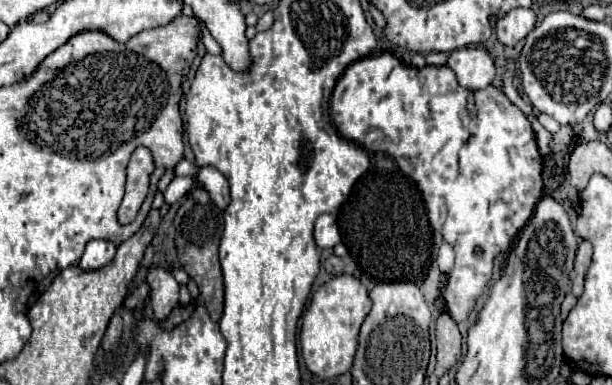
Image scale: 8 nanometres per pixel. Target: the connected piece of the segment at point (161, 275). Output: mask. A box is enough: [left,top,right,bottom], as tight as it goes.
[147,268,179,322]

